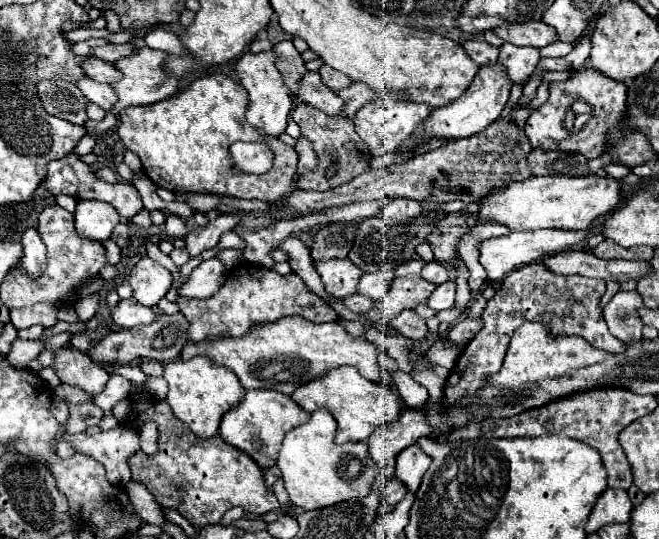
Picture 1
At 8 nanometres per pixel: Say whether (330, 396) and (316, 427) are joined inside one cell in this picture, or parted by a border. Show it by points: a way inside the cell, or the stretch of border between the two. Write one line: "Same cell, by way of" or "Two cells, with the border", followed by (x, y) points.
Two cells, with the border (310, 415), (321, 408), (328, 410), (333, 415), (337, 425), (336, 439), (334, 439), (337, 444), (366, 441)

